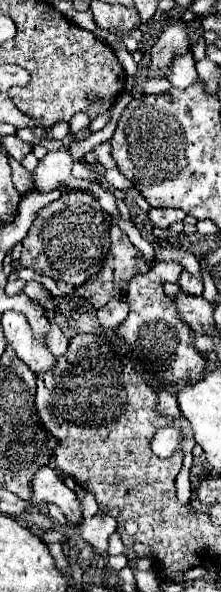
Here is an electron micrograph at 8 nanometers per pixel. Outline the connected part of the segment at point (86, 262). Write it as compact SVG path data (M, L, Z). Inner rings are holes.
M83 190L63 192L61 198L47 204L37 212L37 218L23 238L21 266L33 268L57 282L67 282L73 286L85 284L91 276L99 272L99 264L107 256L111 216L99 206L97 198Z

